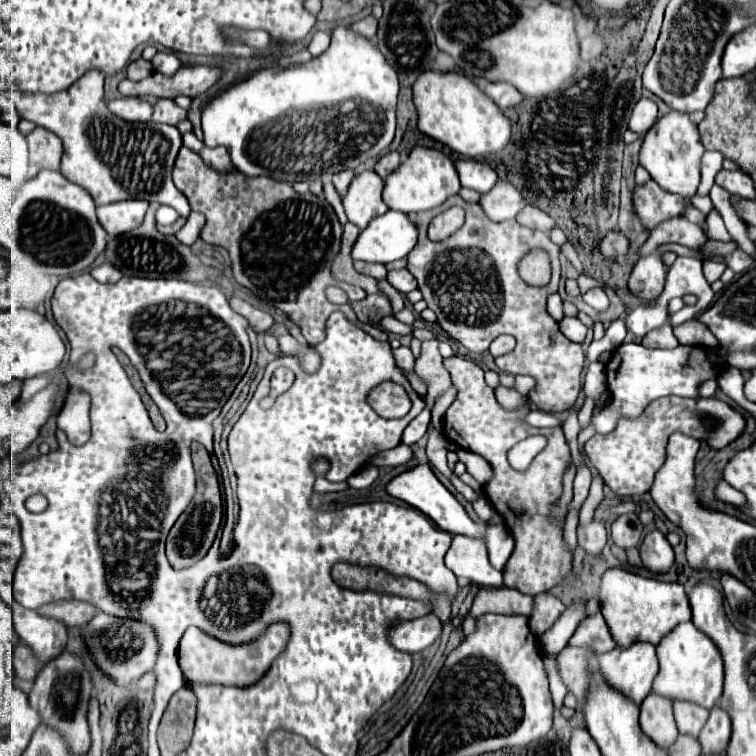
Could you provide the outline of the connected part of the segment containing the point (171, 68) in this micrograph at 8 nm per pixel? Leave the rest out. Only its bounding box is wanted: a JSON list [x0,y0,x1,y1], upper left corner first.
[152,52,180,76]

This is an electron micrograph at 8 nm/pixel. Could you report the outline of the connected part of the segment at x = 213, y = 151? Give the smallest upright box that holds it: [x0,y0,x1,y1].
[200,146,236,172]

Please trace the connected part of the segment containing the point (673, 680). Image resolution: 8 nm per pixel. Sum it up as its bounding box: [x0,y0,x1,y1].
[652,622,724,708]

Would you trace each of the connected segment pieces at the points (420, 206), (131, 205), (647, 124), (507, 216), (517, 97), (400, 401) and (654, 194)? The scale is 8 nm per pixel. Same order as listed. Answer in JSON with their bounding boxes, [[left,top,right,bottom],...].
[[384,146,460,214],[96,200,148,236],[630,98,658,136],[478,180,524,222],[484,82,524,110],[368,382,410,418],[632,180,692,230]]

